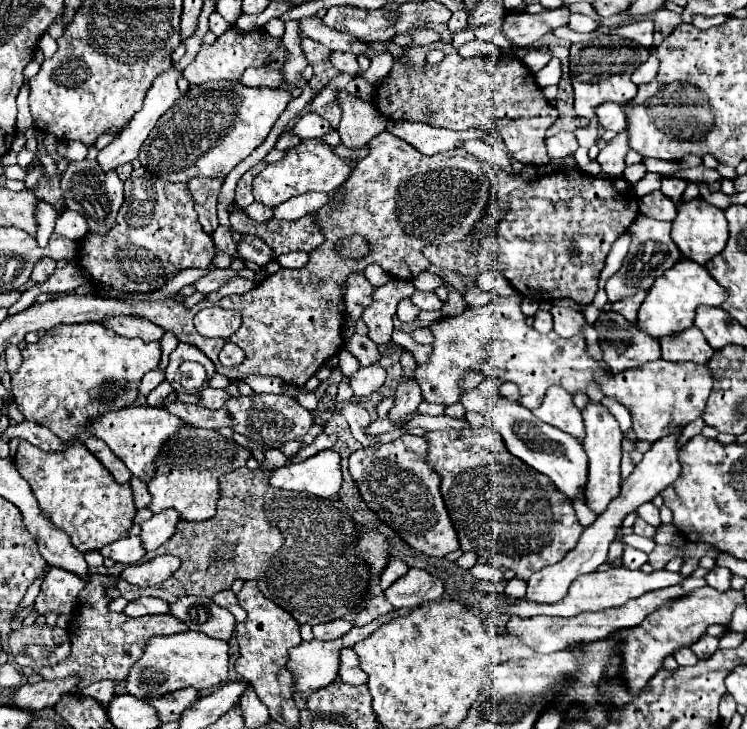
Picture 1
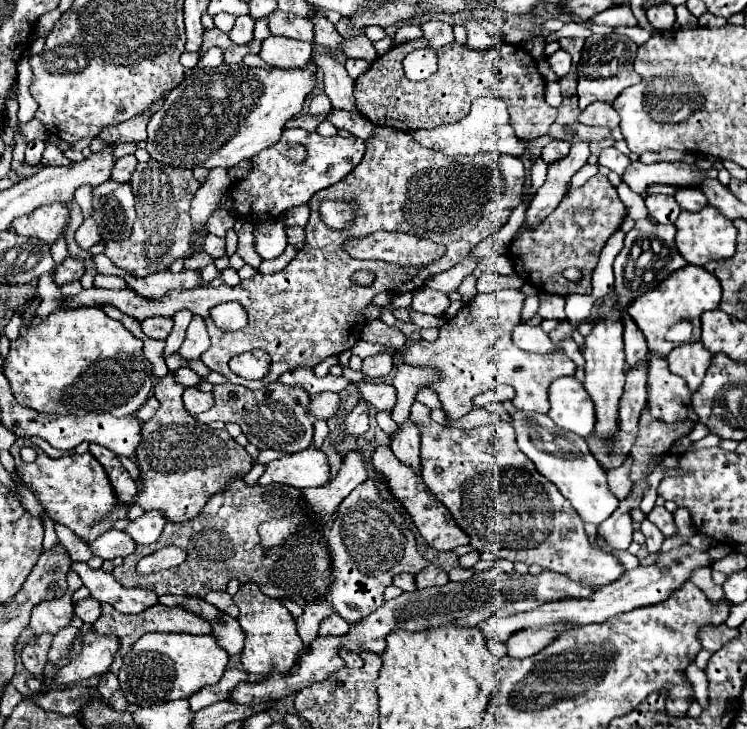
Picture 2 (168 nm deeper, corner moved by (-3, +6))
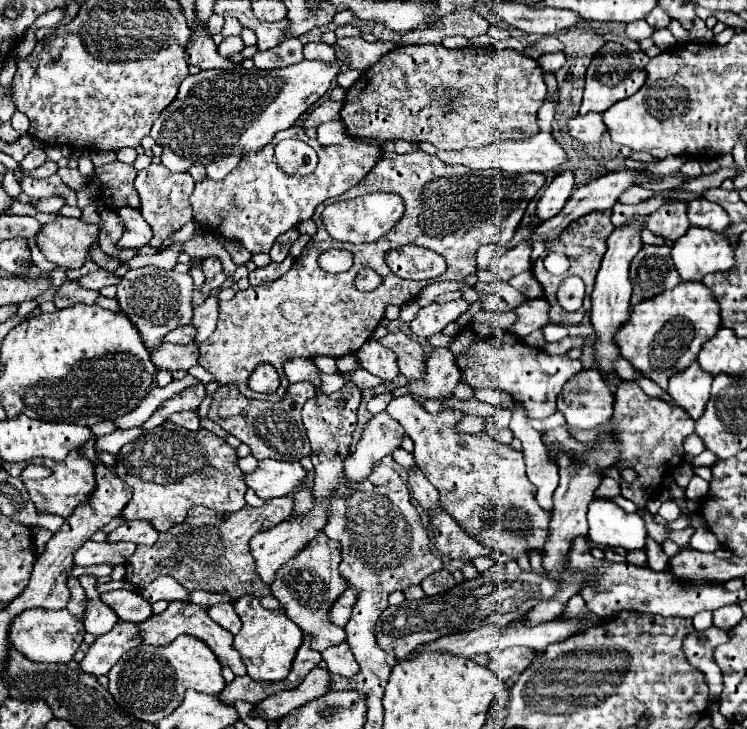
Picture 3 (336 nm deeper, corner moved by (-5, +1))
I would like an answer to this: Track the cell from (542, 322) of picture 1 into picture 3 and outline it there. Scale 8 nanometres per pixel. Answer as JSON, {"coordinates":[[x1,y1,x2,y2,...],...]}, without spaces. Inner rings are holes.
{"coordinates":[[549,323,549,325,545,325,541,331,543,331,543,339,545,339,547,343,551,343,551,341,561,341,563,337,567,337,567,327,565,327,565,325]]}

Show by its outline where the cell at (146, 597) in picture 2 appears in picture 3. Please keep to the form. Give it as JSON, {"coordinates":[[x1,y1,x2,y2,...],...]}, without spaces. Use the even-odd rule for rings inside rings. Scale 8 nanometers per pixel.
{"coordinates":[[129,589,101,593,101,601,107,603,121,621,141,623,151,617,151,603,139,597,139,593,129,591]]}

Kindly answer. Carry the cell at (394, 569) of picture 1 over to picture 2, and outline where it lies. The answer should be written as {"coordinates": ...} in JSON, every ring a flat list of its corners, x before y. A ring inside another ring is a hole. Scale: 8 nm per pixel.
{"coordinates":[[397,574,395,578,393,578,393,586,397,586,397,588,401,588,403,592,411,592,411,590,415,590,415,578,411,576,411,574]]}

